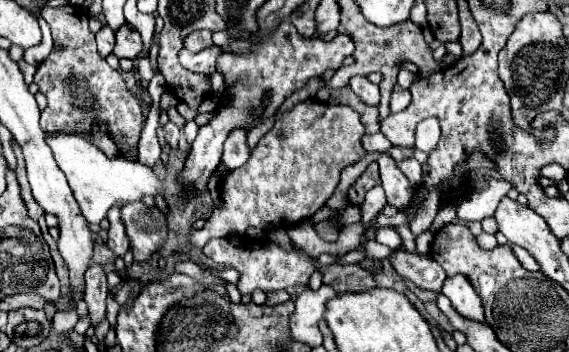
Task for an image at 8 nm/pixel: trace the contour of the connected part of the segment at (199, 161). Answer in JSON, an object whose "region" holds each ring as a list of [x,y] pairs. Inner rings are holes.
{"region":[[[286,18],[276,32],[272,32],[272,36],[266,36],[264,40],[256,42],[256,48],[252,48],[252,52],[244,52],[244,56],[236,56],[234,52],[222,52],[218,56],[218,64],[216,70],[224,74],[226,78],[226,104],[218,106],[214,110],[212,120],[202,126],[198,130],[196,140],[190,146],[190,154],[184,162],[182,172],[176,176],[176,182],[184,188],[184,190],[192,190],[194,194],[202,194],[208,190],[208,182],[216,170],[216,166],[220,164],[222,158],[222,144],[226,140],[226,136],[230,134],[230,130],[234,128],[250,128],[250,120],[248,120],[248,112],[252,110],[252,106],[260,104],[260,96],[264,96],[264,92],[270,94],[268,100],[268,108],[262,116],[268,118],[276,112],[276,108],[300,86],[304,86],[306,80],[310,80],[312,76],[322,76],[328,68],[338,70],[342,66],[342,60],[346,56],[350,56],[354,50],[354,42],[348,34],[338,32],[330,42],[324,42],[320,38],[304,38],[296,32],[296,28],[292,26],[292,22]]]}

